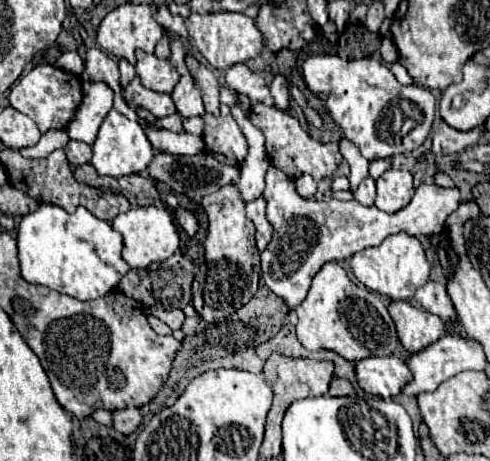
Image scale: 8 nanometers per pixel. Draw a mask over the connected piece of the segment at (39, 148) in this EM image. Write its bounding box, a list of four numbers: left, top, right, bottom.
[19,130,69,158]

